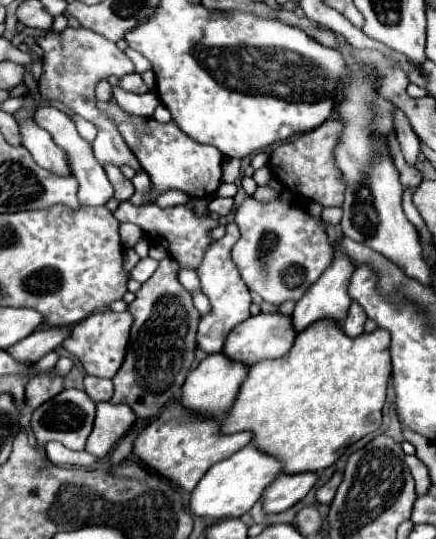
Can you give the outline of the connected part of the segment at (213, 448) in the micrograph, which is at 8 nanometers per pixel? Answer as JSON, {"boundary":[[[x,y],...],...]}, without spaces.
{"boundary":[[[169,402],[167,406],[163,406],[157,418],[141,428],[139,436],[133,442],[133,454],[155,474],[173,482],[183,492],[191,492],[213,464],[233,456],[237,450],[247,446],[249,440],[251,432],[223,436],[219,434],[217,420],[201,420],[187,410],[181,410],[177,402]]]}

